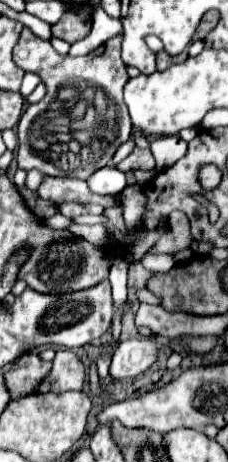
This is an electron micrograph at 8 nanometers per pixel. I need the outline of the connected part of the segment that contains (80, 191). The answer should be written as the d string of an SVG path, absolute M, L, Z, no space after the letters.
M45 177L37 189L39 197L49 201L77 201L77 203L99 203L103 207L115 205L119 199L109 195L95 195L87 189L85 181L69 177Z

